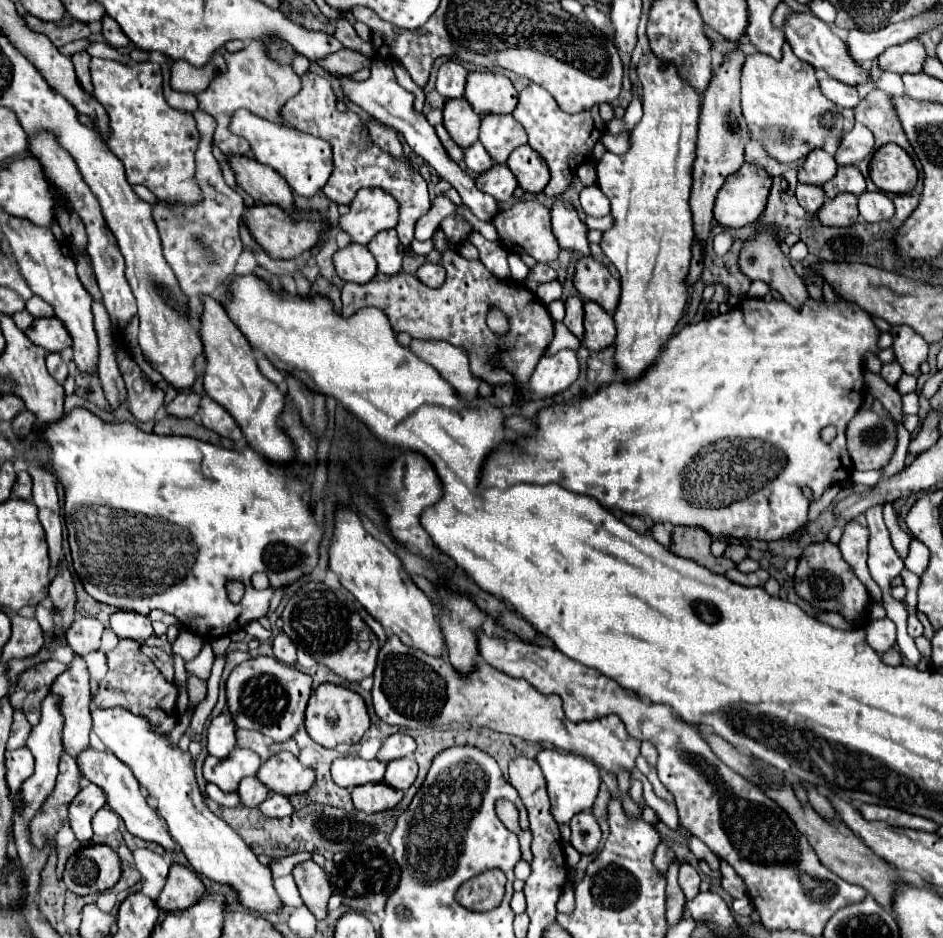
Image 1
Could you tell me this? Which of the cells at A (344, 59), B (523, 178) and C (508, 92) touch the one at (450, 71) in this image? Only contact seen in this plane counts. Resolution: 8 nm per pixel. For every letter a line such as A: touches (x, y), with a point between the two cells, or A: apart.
A: apart
B: apart
C: touches (464, 84)

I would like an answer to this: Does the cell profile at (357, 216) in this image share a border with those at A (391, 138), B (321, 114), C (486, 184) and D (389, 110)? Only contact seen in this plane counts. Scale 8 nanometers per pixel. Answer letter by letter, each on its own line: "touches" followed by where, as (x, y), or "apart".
A: apart
B: touches (388, 193)
C: apart
D: apart

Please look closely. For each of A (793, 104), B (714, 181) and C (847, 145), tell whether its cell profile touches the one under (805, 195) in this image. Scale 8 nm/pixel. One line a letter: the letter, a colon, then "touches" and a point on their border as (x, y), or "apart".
A: apart
B: apart
C: apart

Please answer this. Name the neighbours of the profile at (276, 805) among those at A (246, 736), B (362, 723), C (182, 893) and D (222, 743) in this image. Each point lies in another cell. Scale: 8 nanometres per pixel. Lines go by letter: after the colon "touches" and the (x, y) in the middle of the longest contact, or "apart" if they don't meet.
A: apart
B: apart
C: apart
D: apart

